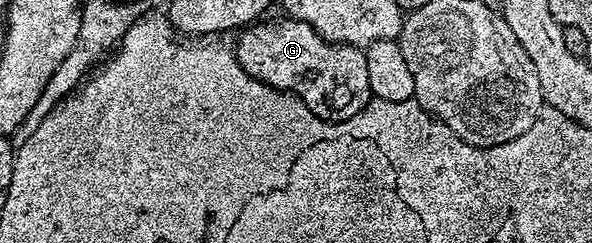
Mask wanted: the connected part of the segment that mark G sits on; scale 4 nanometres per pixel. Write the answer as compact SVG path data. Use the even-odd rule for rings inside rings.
M263 20L237 34L236 56L243 71L260 83L281 89L284 93L294 94L314 116L321 118L322 121L346 121L357 115L372 99L368 87L368 63L365 52L353 45L335 45L323 41L313 29L309 29L299 21L281 20Z

